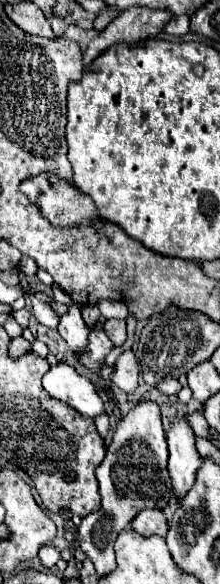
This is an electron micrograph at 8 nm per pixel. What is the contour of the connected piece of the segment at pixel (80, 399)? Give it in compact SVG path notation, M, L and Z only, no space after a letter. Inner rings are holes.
M67 364L51 366L51 370L43 376L43 388L49 396L55 400L61 400L75 408L85 418L97 418L107 414L105 402L97 394L95 386L81 374L77 374L75 368Z

